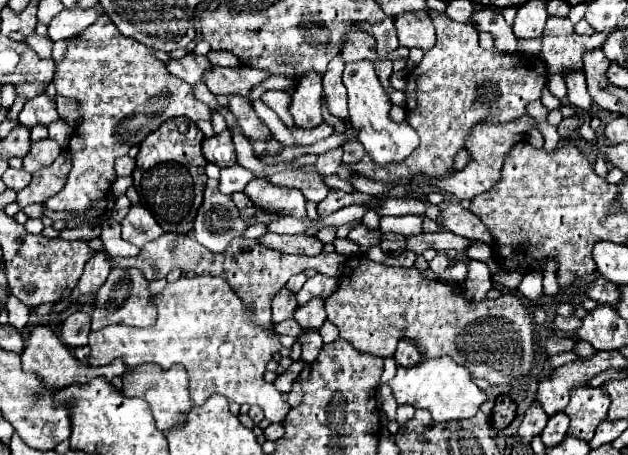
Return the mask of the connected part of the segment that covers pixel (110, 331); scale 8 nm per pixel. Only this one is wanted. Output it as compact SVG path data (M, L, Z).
M195 276L195 278L181 278L173 284L167 284L165 290L157 296L153 296L153 302L157 302L159 318L151 328L127 328L127 326L109 326L101 328L97 332L89 334L89 348L91 354L87 358L89 366L105 366L113 358L121 358L127 368L137 368L141 364L157 364L161 370L169 370L173 364L185 366L189 372L189 392L195 406L201 406L211 394L221 394L229 402L237 404L257 404L263 408L265 418L271 422L283 422L289 404L283 400L283 396L273 388L273 384L267 384L263 380L263 372L267 370L267 362L273 358L275 352L281 350L279 338L269 330L255 324L253 318L253 306L241 302L235 292L225 284L221 278L209 278L209 276Z

